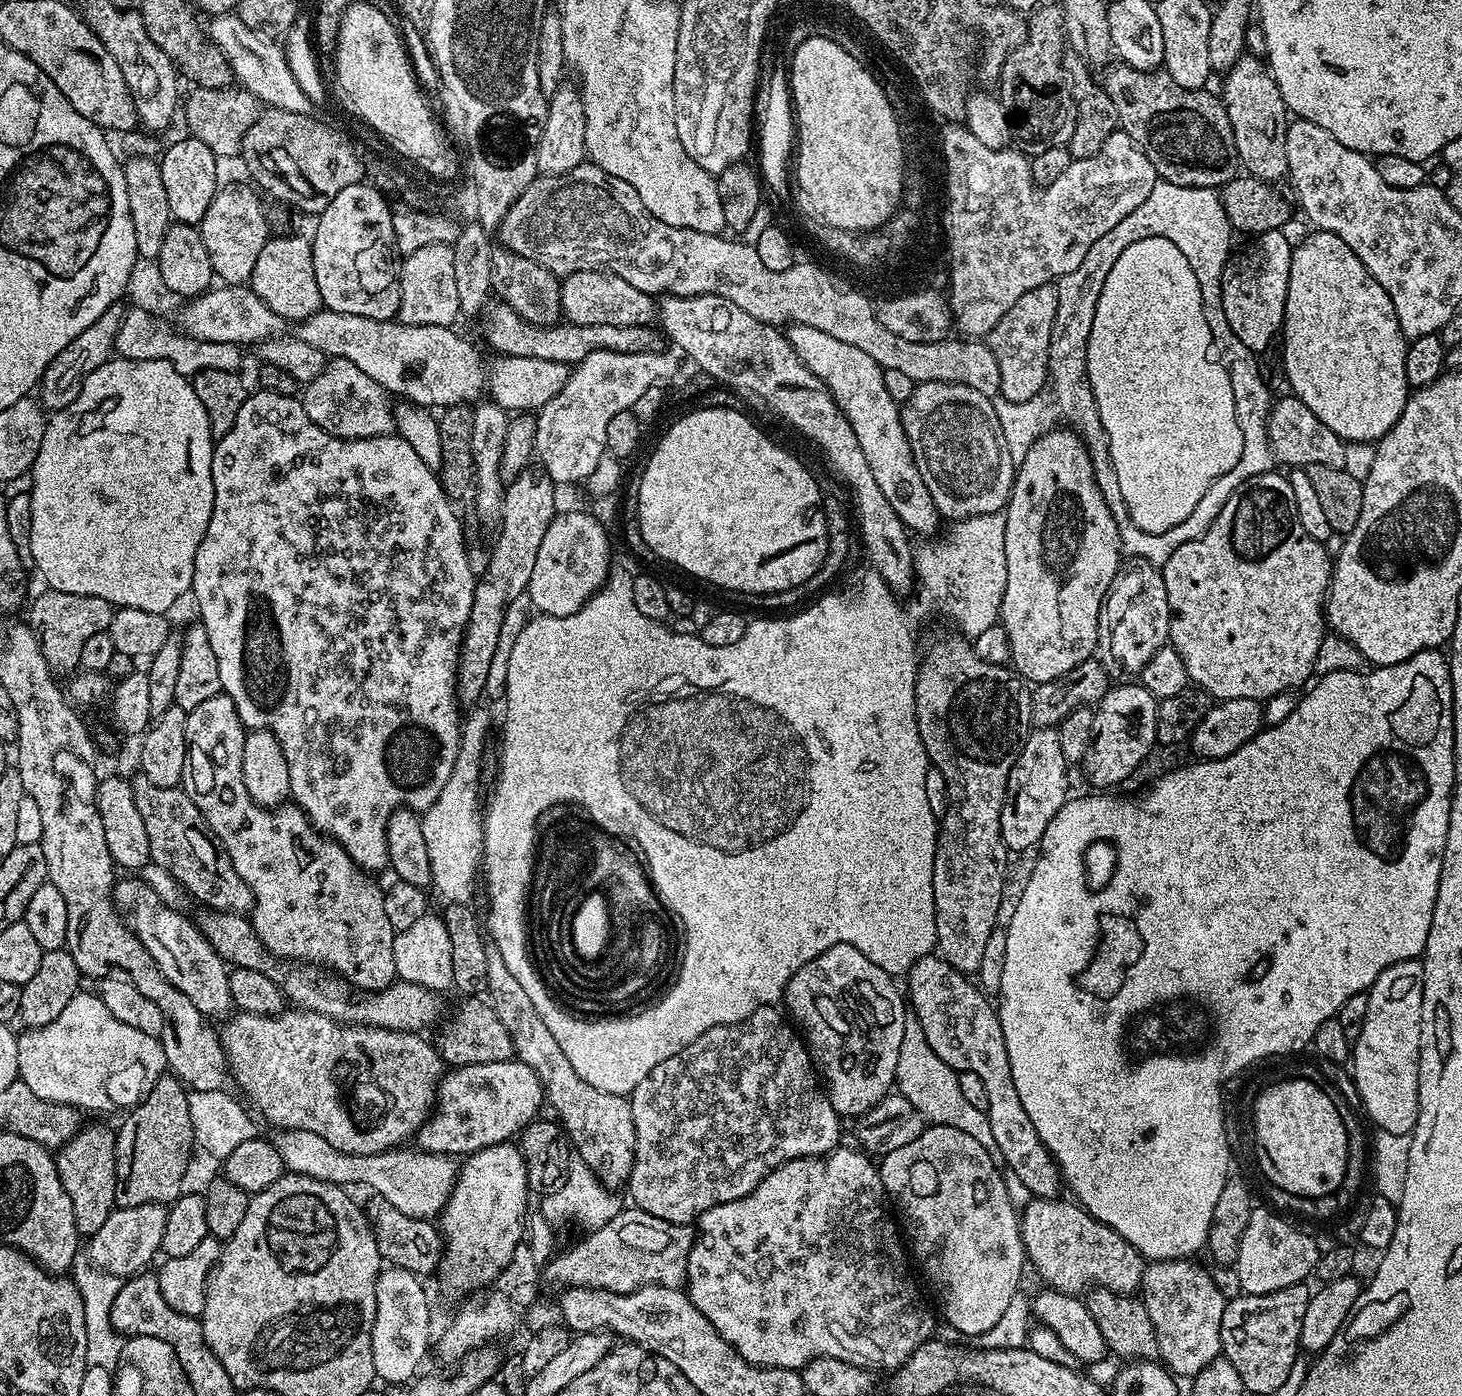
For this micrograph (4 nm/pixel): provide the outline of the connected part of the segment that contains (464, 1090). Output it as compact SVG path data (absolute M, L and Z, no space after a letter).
M515 1058L485 1064L462 1064L445 1071L436 1094L434 1111L414 1140L425 1152L460 1158L519 1137L541 1115L540 1107L545 1107L545 1104L544 1087L538 1074Z

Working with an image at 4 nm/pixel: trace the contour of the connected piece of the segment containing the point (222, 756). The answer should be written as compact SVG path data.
M221 690L214 698L208 698L206 702L202 702L198 706L194 706L194 710L188 713L186 718L186 742L188 743L188 763L186 765L186 776L190 781L192 779L192 788L190 787L191 797L198 806L198 810L204 815L205 822L208 823L208 829L220 841L222 851L230 858L230 862L234 866L234 870L238 870L238 878L242 878L242 882L246 882L246 886L252 892L252 910L250 919L252 921L252 929L256 932L257 938L262 942L262 946L266 946L266 950L273 956L284 960L296 960L292 962L303 962L308 966L321 966L325 964L328 968L333 968L337 972L337 977L345 976L354 987L360 988L361 993L369 994L371 992L381 992L384 988L389 988L397 979L396 967L394 966L394 931L390 924L390 918L386 916L386 902L384 901L385 889L379 888L374 881L371 880L369 873L361 868L355 860L350 858L350 854L346 854L346 850L341 844L329 838L325 833L321 832L308 815L304 813L304 809L295 802L285 802L271 810L260 807L250 798L250 794L246 790L246 782L242 774L242 752L244 750L244 737L246 729L244 723L238 718L238 710L234 706L234 702Z

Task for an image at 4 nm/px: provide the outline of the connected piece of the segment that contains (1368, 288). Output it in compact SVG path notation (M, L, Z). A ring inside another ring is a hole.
M1312 230L1312 233L1300 245L1297 243L1293 247L1282 338L1283 336L1284 361L1282 361L1282 367L1287 387L1292 387L1289 388L1291 395L1297 396L1323 424L1330 426L1330 430L1334 430L1334 434L1338 434L1341 440L1345 442L1354 440L1378 442L1392 429L1394 422L1398 422L1410 395L1410 389L1406 382L1406 350L1409 341L1406 339L1404 331L1398 326L1398 314L1394 310L1394 302L1390 302L1390 294L1386 294L1386 290L1382 290L1382 286L1366 270L1366 266L1362 266L1358 254L1354 254L1354 250L1350 250L1350 246L1346 246L1346 242L1342 242L1342 238L1329 232Z

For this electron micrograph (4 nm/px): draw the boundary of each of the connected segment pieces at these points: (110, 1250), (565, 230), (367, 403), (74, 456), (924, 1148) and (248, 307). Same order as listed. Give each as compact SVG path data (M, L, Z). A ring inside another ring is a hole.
M143 1203L142 1206L113 1209L102 1229L89 1239L89 1259L96 1267L114 1276L130 1278L137 1275L148 1266L154 1254L159 1253L167 1225L165 1205Z
M591 162L578 164L569 172L557 176L537 175L510 206L498 227L498 234L499 243L509 252L536 262L559 278L575 272L610 272L618 278L626 278L630 286L638 286L638 290L649 294L660 292L674 296L721 296L726 298L726 302L734 302L734 306L746 310L750 318L758 318L767 324L814 326L814 330L822 330L822 334L830 334L838 338L838 342L850 342L850 346L858 346L858 350L870 354L870 358L874 358L874 362L878 362L881 368L898 370L915 382L961 384L989 398L995 397L1000 389L998 362L987 343L976 338L949 338L929 344L906 342L906 338L890 334L890 330L882 326L875 313L868 312L865 300L860 299L855 292L850 292L839 280L829 279L824 272L809 267L793 268L785 273L766 272L754 244L745 244L740 238L723 240L723 235L714 232L666 226L666 222L654 218L654 214L642 206L642 198L638 198L638 190L634 190L630 182L608 176L606 170Z
M343 358L329 359L324 365L322 374L307 381L302 388L302 403L310 422L314 422L314 426L326 430L326 434L343 440L365 440L367 436L383 436L391 433L394 428L394 408L392 404L388 405L387 399L389 400L389 397L384 389L378 382L374 382L374 378L370 378L370 374L362 374L362 370L358 370L358 366L354 366L354 362Z
M113 358L105 362L102 366L98 366L98 370L94 370L94 374L90 374L90 378L86 378L86 382L82 386L82 394L78 394L78 398L74 398L74 402L70 402L70 406L61 412L51 413L50 419L44 425L44 437L42 438L42 446L38 450L38 458L36 463L32 465L31 475L33 478L32 494L32 525L30 526L30 550L32 551L32 564L34 568L44 575L44 580L49 589L54 591L65 591L69 594L92 595L94 598L104 598L106 602L113 606L122 608L137 608L138 610L150 610L151 612L167 613L168 608L172 608L179 602L183 596L189 595L192 587L192 579L194 578L194 558L198 554L198 546L202 546L202 538L206 534L206 530L210 526L210 514L214 510L214 478L212 477L212 450L214 447L214 437L210 430L210 418L206 418L206 409L202 406L202 402L198 399L198 394L194 394L194 386L191 379L182 374L178 374L178 370L174 370L174 366L170 366L170 362L165 360L125 360L123 358Z
M940 1124L925 1127L924 1133L914 1138L914 1142L906 1142L906 1146L898 1146L898 1150L883 1157L878 1167L885 1193L904 1215L902 1228L910 1241L911 1255L918 1268L920 1263L921 1270L928 1275L940 1299L943 1319L964 1338L977 1338L990 1330L1004 1315L1014 1292L1021 1287L1020 1275L1024 1272L1024 1264L1026 1268L1020 1216L1018 1208L1012 1205L1012 1196L1004 1181L1005 1173L994 1166L981 1143L954 1126Z
M213 286L207 292L191 299L180 312L179 331L206 342L243 345L243 340L263 342L275 337L286 321L258 298L248 286Z

